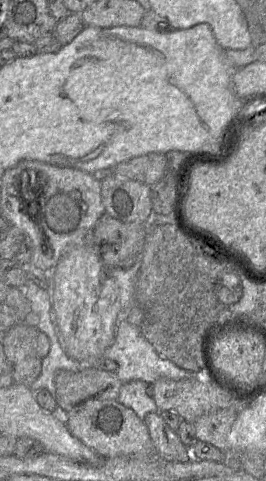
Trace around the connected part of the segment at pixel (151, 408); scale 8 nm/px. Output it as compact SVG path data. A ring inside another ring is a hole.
M130 381L123 383L117 402L130 408L142 420L149 413L158 411L158 408L152 398L152 384L144 381Z

